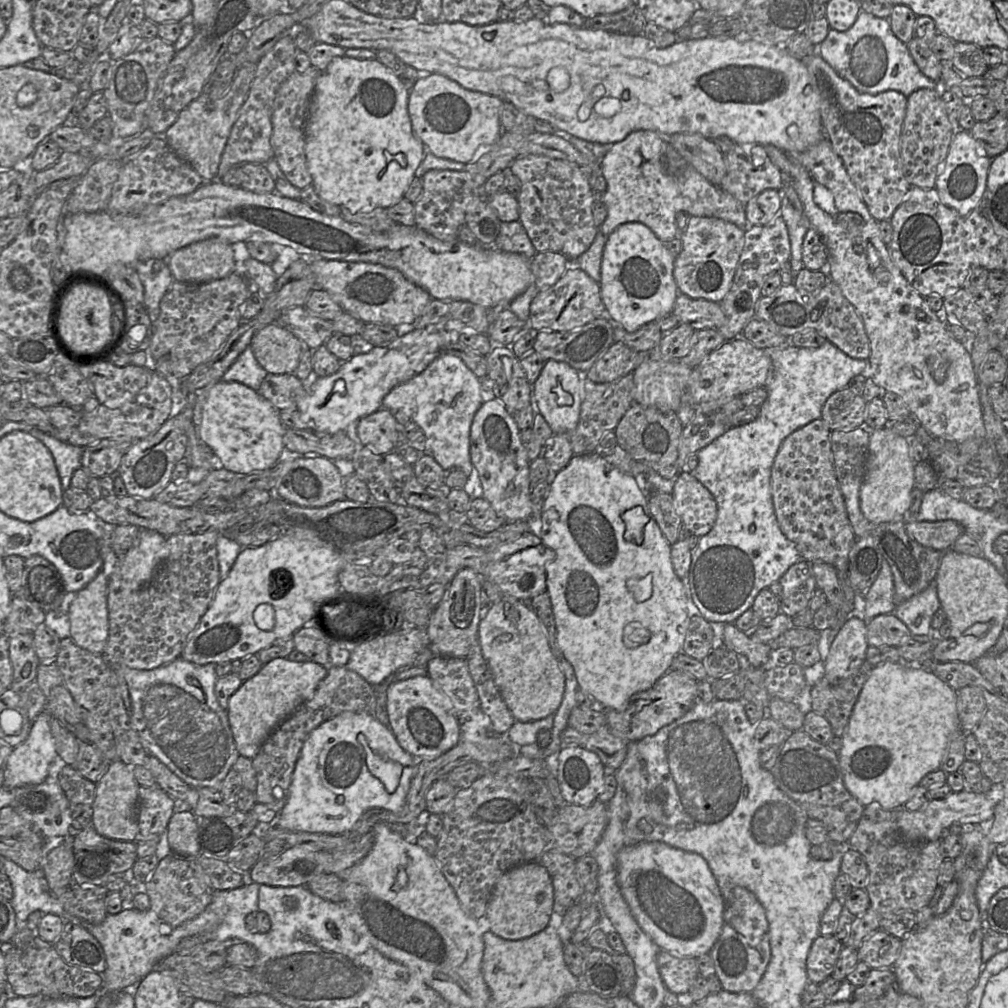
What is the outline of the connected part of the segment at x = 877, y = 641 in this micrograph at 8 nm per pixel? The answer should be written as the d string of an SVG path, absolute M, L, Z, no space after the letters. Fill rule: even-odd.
M893 613L880 614L865 622L870 646L898 647L913 637L909 628Z

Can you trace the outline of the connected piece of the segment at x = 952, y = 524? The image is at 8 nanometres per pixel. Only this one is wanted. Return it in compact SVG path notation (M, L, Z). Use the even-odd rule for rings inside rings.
M954 520L907 521L907 535L919 544L935 550L948 550L964 533L963 526Z

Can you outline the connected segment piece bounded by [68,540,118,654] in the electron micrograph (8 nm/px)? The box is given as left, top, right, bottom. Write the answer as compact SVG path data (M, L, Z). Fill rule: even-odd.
M109 540L109 552L105 557L101 570L88 585L74 595L68 604L71 638L78 646L95 654L103 654L109 634L108 580L114 571L118 558L116 554L110 553L110 548Z

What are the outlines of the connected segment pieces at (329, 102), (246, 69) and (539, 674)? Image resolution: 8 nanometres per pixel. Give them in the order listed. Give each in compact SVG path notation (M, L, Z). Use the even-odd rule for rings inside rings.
M347 56L335 57L328 64L323 72L320 72L306 122L305 155L308 171L312 177L312 186L315 192L325 201L339 207L345 207L352 213L360 211L370 212L375 208L388 208L395 205L404 198L415 171L424 158L425 146L413 132L411 120L408 113L409 92L402 82L402 77L394 75L386 66L377 59L360 60Z
M246 63L240 66L230 89L221 99L210 102L202 93L198 99L192 101L180 112L176 122L162 136L170 149L181 160L188 163L204 182L217 180L221 156L238 113L246 101L256 69L257 63Z
M503 595L480 620L478 639L495 684L516 721L532 722L557 711L563 698L565 676L533 609L523 601Z

